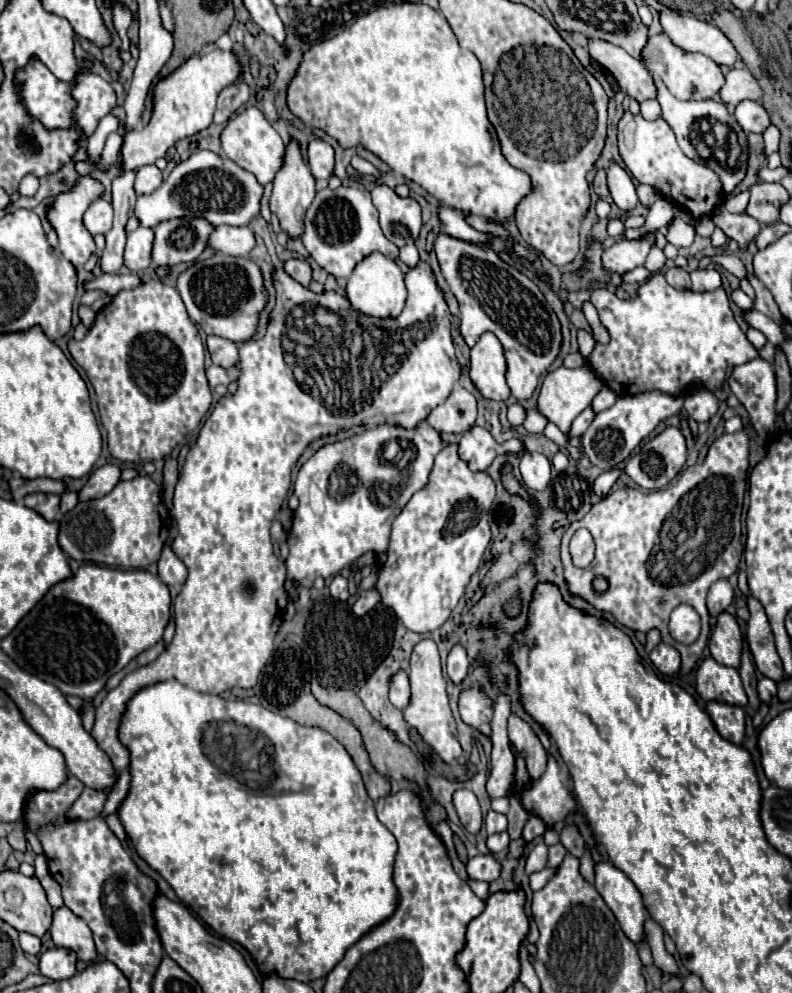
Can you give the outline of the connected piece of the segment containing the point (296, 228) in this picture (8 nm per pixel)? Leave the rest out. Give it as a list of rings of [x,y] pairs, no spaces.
[[[290,144],[286,148],[284,166],[278,172],[278,176],[274,178],[274,190],[272,190],[272,196],[270,196],[270,210],[278,216],[280,228],[290,238],[302,238],[302,234],[304,234],[304,216],[306,216],[306,210],[310,208],[314,196],[316,196],[316,180],[310,174],[310,168],[308,168],[306,160],[302,158],[300,148],[296,144]]]

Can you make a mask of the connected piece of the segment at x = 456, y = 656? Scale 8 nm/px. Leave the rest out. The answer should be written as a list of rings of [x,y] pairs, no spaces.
[[[454,646],[452,652],[448,654],[448,676],[454,684],[462,684],[462,680],[466,678],[468,674],[468,656],[466,656],[466,650],[462,646]]]

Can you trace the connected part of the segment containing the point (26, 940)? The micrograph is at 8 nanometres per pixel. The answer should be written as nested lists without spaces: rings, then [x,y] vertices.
[[[22,932],[20,934],[20,946],[26,954],[38,954],[40,952],[40,938],[34,936],[34,934],[28,934],[28,932]]]

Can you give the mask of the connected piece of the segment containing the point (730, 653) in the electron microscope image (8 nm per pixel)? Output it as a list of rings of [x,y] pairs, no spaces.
[[[722,612],[718,616],[716,628],[708,642],[710,654],[718,664],[734,666],[740,664],[740,650],[742,650],[742,632],[736,622],[736,618],[728,612]]]

